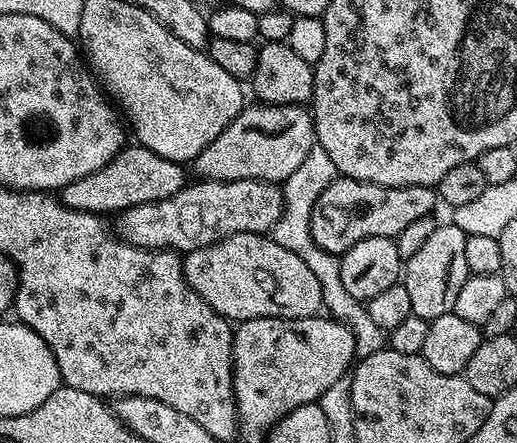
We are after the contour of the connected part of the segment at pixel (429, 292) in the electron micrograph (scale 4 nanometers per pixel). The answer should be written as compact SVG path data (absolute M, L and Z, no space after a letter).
M438 225L435 232L431 232L431 237L427 239L427 244L415 252L415 256L404 259L403 262L403 284L407 288L408 296L411 300L413 314L420 318L435 319L444 314L453 313L455 299L459 297L459 288L469 279L470 273L467 268L466 245L469 235L465 234L455 225Z

